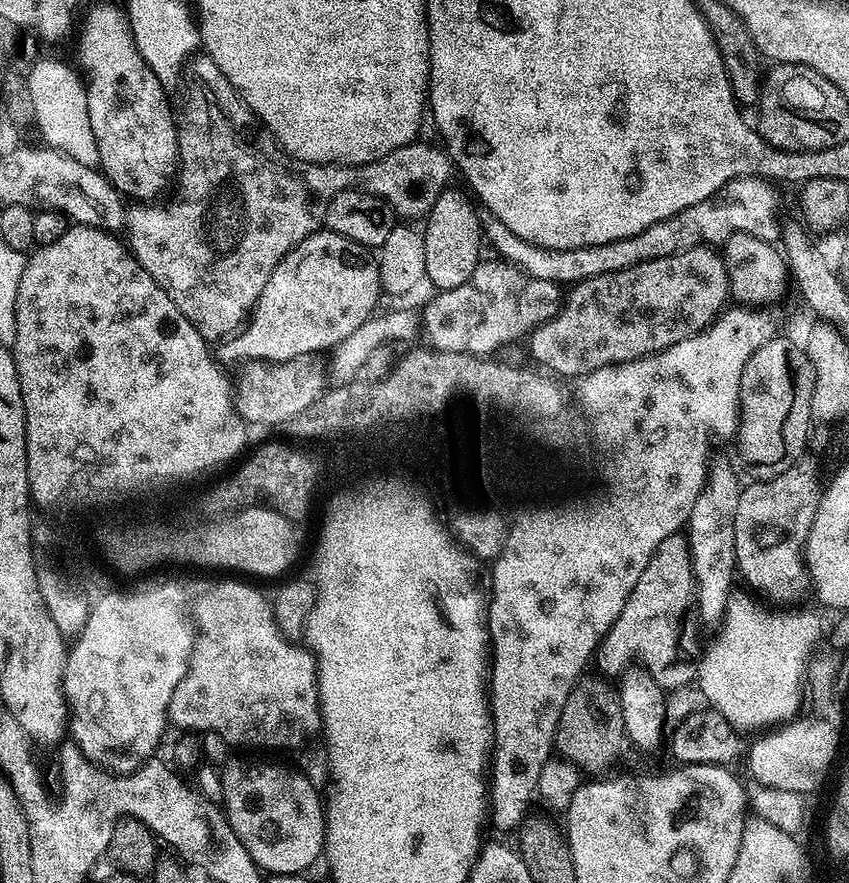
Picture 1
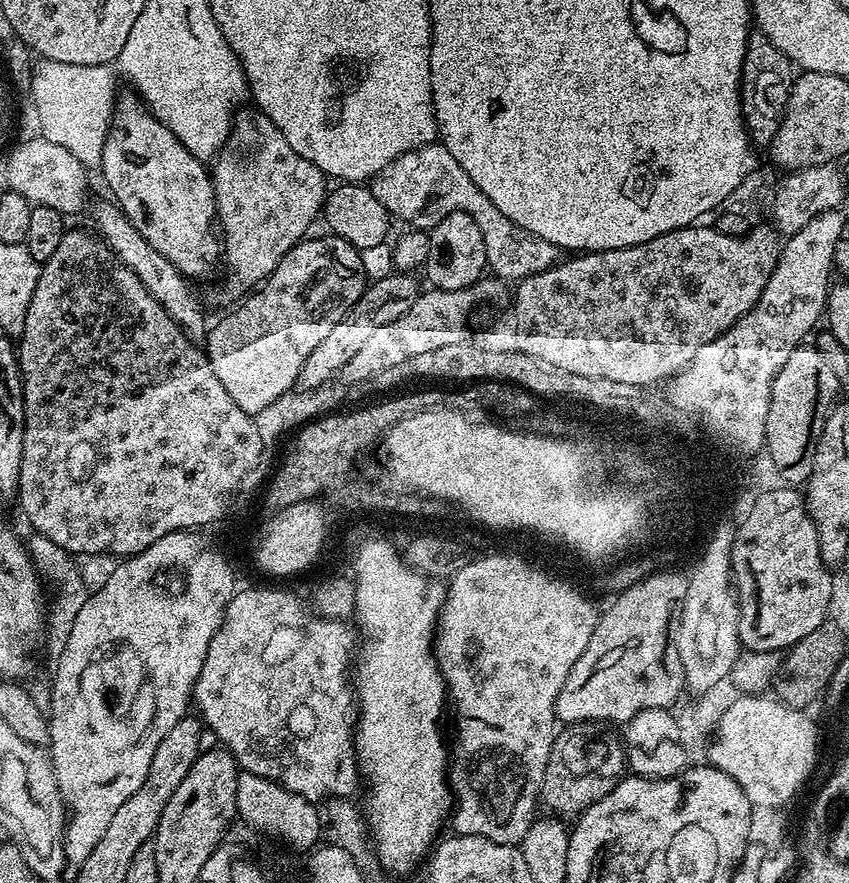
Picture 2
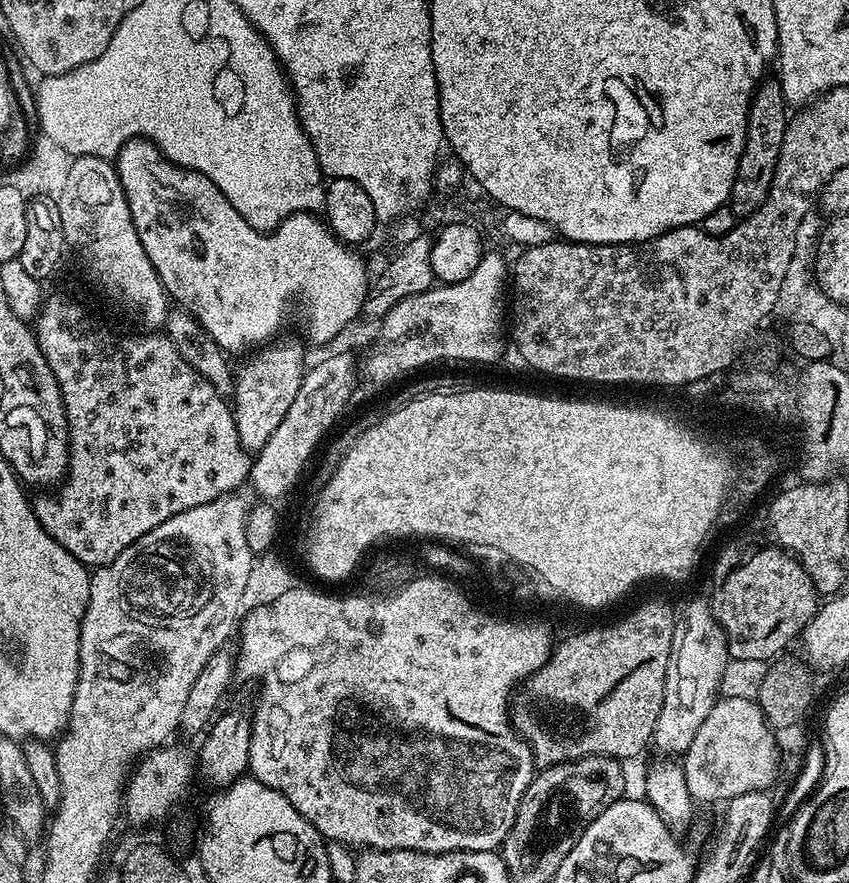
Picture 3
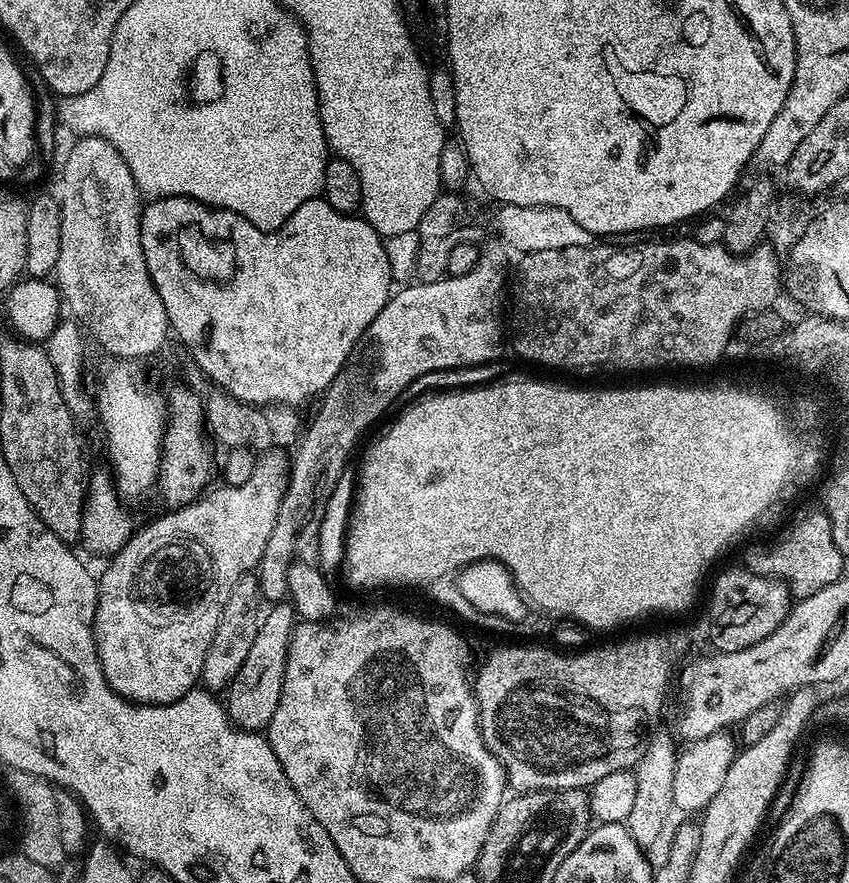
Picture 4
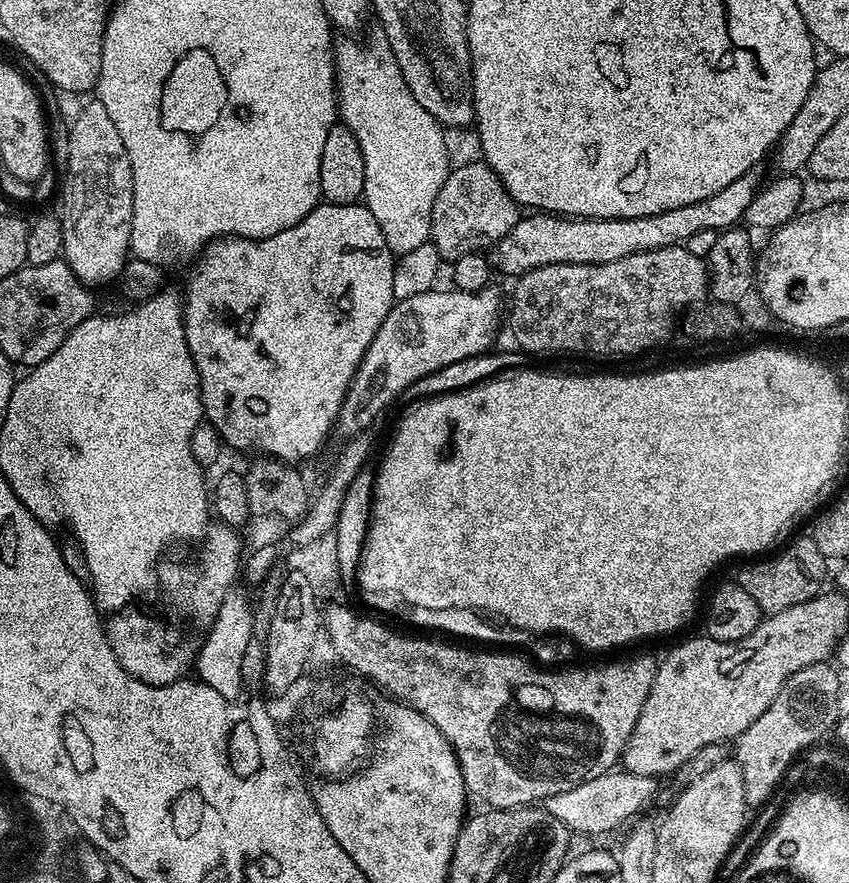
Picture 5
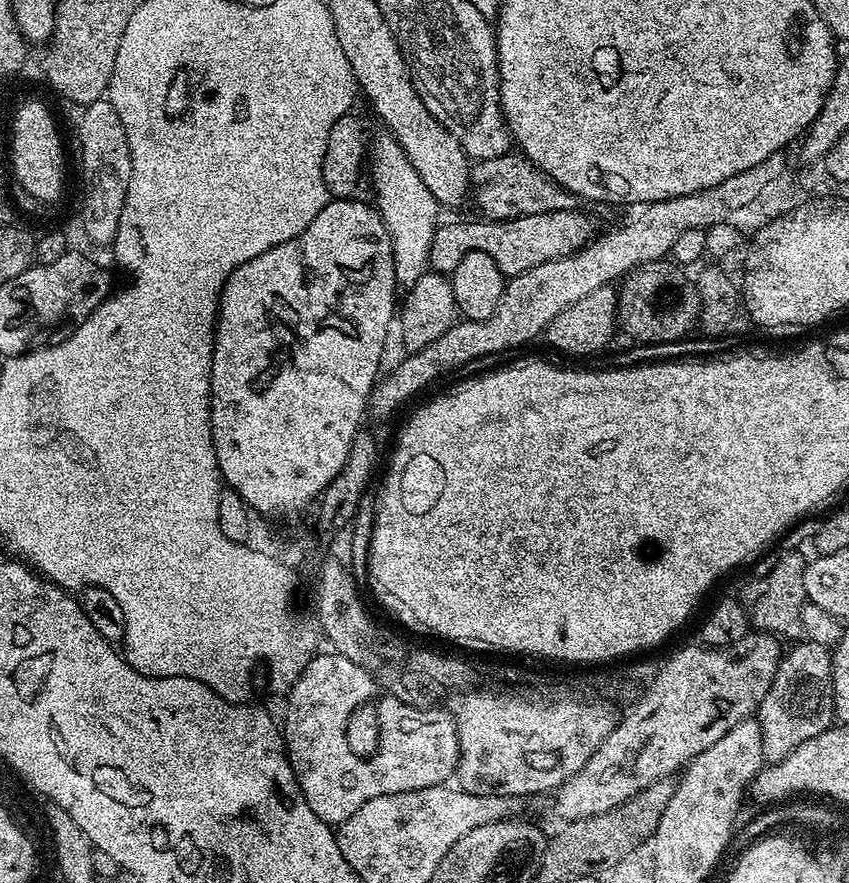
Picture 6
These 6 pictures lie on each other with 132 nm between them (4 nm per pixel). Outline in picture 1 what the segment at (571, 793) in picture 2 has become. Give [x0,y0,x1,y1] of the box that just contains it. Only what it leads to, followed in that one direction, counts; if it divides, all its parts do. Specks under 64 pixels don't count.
[555,679,626,778]

